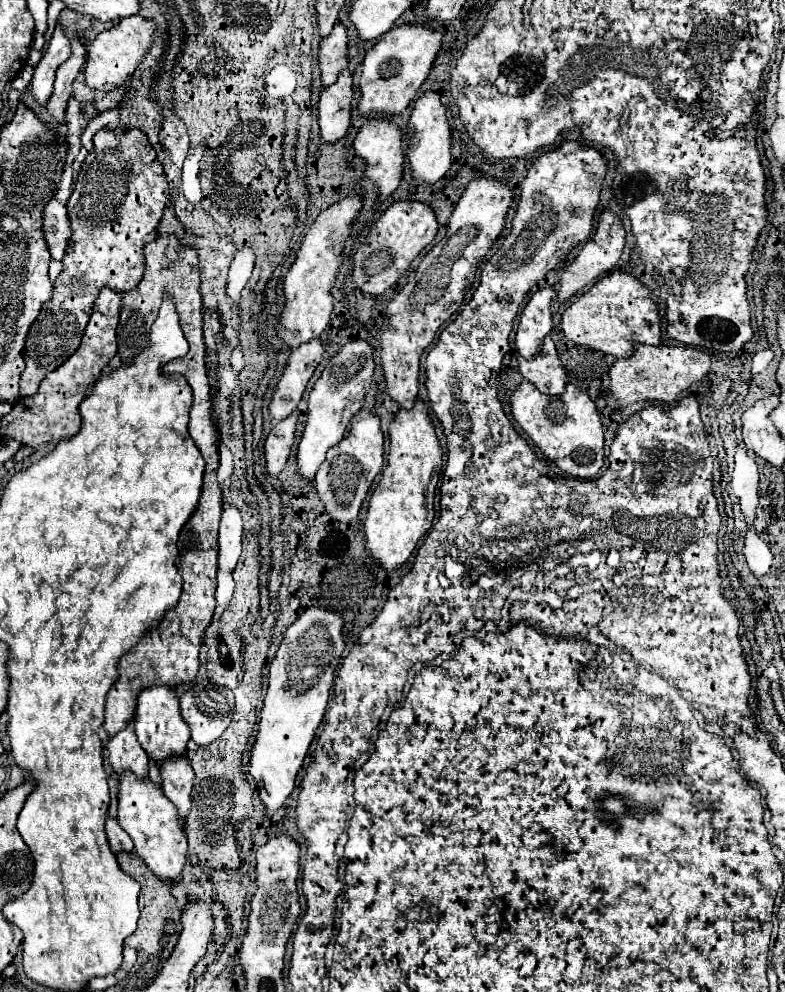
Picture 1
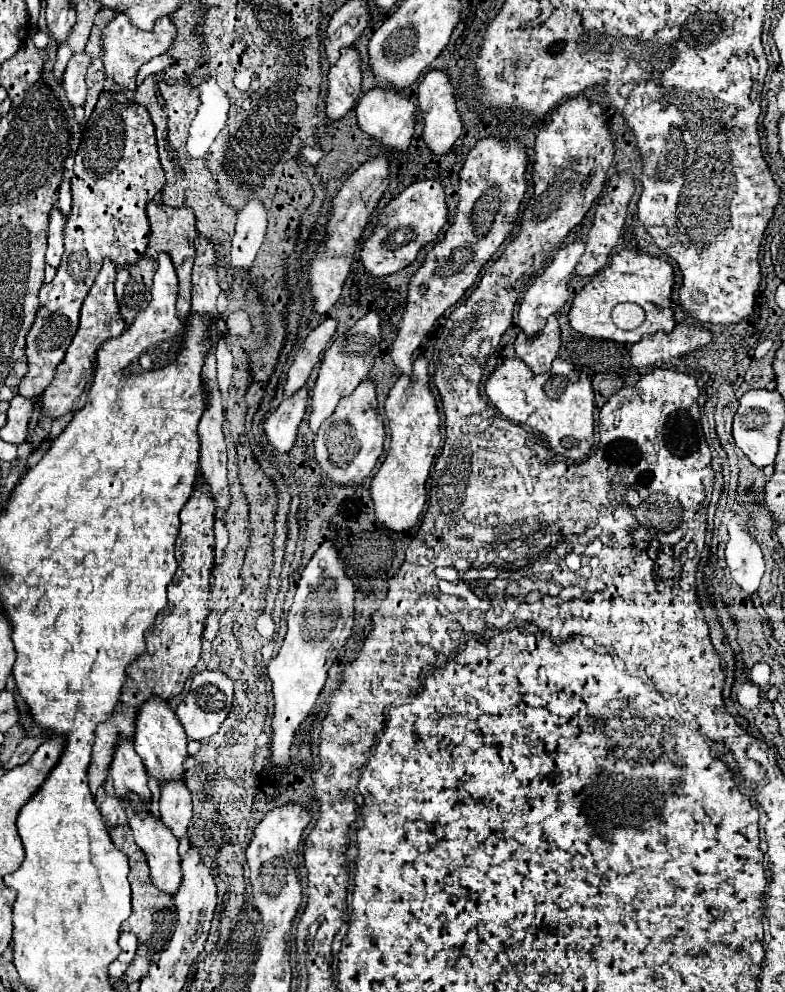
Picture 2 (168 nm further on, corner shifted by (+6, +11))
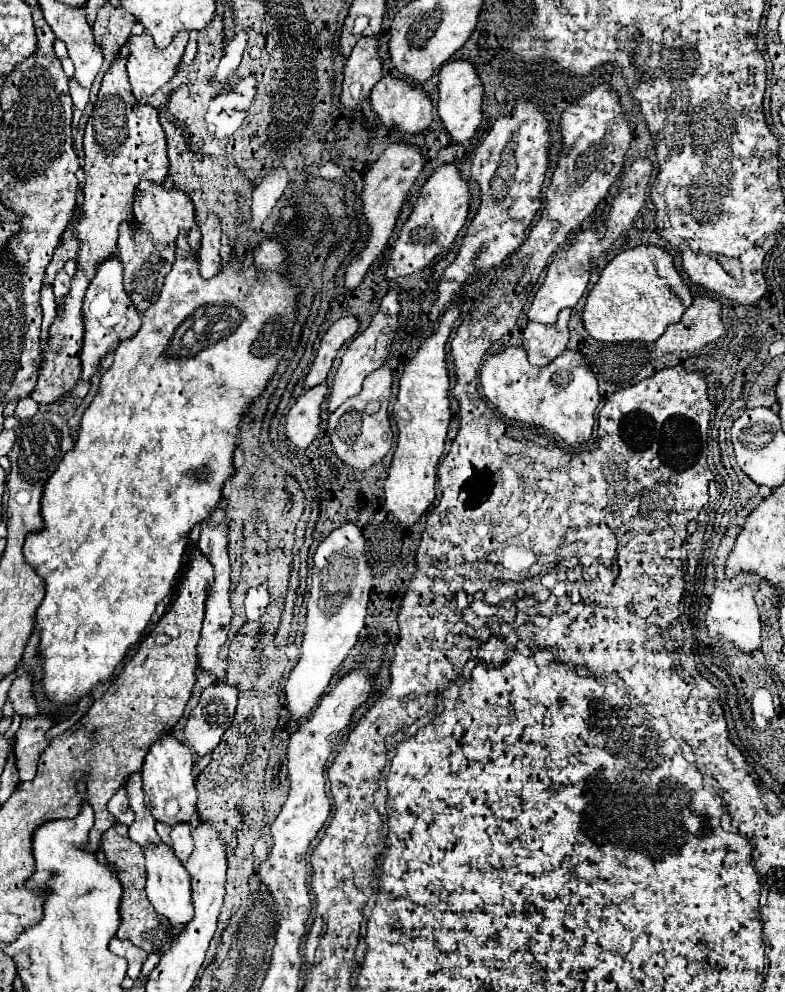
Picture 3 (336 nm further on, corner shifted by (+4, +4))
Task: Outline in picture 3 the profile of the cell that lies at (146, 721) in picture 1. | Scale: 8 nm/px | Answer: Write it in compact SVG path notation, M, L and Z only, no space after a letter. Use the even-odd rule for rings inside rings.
M172 733L164 735L158 743L150 747L142 767L142 781L144 781L146 807L152 811L156 821L170 827L192 821L192 815L196 813L196 799L198 799L194 787L194 759L192 759L192 751L186 745L182 745Z

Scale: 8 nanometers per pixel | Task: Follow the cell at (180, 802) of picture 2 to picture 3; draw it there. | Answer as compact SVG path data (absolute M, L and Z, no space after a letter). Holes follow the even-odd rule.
M182 823L182 825L172 827L172 841L174 841L174 855L184 863L194 849L192 835L190 835L190 825Z

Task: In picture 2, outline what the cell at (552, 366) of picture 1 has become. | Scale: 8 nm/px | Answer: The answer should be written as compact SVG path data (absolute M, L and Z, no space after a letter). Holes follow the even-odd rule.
M550 316L544 330L536 336L518 334L514 342L516 356L532 368L534 374L546 374L552 368L552 360L558 356L560 346L560 328L556 316Z

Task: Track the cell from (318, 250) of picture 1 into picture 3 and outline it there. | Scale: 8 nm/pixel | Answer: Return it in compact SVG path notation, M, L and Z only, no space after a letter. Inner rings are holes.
M396 141L396 143L388 145L388 149L380 155L380 159L374 163L374 167L366 173L366 177L364 177L366 185L364 185L364 193L362 193L362 201L364 201L362 213L368 219L372 235L370 235L368 247L346 269L346 275L344 275L344 289L346 291L356 289L362 283L362 277L366 275L368 267L386 249L388 239L390 239L390 235L396 227L400 209L404 205L404 199L406 199L408 191L412 189L414 181L418 179L418 175L422 173L424 163L426 163L426 159L424 159L424 155L420 153L420 149L416 145L410 145L406 141Z

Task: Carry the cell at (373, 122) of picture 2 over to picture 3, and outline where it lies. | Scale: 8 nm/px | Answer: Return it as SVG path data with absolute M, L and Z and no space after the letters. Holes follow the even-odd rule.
M384 75L376 83L376 87L372 89L370 101L372 101L372 109L378 115L378 119L390 129L398 129L402 133L414 135L414 133L424 131L432 123L434 105L432 105L430 95L424 89L408 83L406 79L400 79L400 77L394 77L394 75Z

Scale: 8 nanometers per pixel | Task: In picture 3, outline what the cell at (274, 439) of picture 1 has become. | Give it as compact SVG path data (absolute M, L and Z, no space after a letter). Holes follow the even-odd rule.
M320 383L298 397L290 413L286 415L286 433L288 441L298 447L306 449L320 433L320 405L326 401L328 385Z

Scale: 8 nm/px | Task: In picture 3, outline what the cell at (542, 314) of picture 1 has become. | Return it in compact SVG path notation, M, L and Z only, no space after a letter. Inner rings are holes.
M582 229L574 235L572 243L568 247L562 247L554 253L552 263L548 265L548 273L544 277L542 287L538 289L532 307L528 311L528 319L530 321L538 321L544 325L554 325L556 323L556 315L560 309L564 307L574 307L580 297L586 291L586 285L590 281L590 269L592 269L592 245L600 239L598 233L590 231L590 229Z

